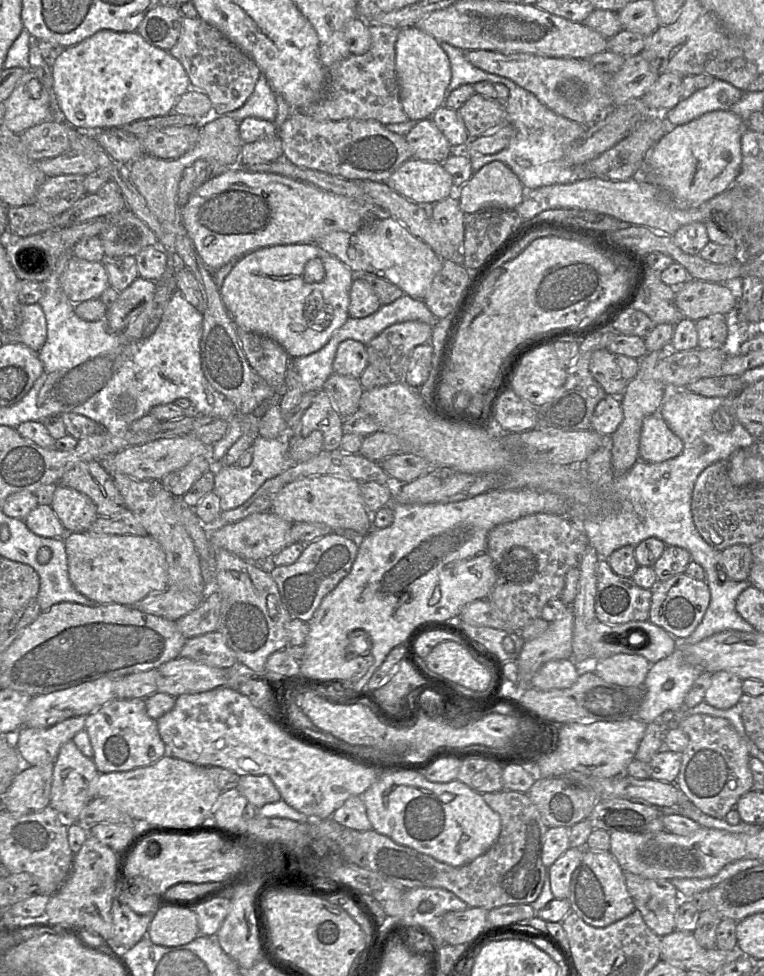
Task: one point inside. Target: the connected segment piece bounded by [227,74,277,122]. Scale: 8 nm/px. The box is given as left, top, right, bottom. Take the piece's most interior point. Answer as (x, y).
(262, 104)

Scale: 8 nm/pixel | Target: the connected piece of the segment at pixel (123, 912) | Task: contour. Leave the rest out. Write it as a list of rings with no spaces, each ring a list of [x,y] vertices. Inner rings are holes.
[[[114,899],[112,902],[112,939],[107,941],[113,950],[130,949],[147,935],[155,914],[139,914]]]

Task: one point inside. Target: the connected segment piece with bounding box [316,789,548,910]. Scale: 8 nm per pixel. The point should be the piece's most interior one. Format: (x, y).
(511, 872)

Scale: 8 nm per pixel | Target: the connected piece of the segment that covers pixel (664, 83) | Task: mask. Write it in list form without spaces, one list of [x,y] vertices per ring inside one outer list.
[[[675,73],[661,74],[642,99],[653,112],[667,111],[681,100],[682,79]]]

